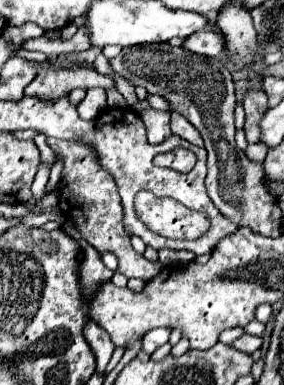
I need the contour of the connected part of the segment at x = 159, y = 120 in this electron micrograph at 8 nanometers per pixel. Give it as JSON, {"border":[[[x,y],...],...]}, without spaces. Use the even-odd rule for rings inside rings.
{"border":[[[148,109],[142,115],[142,121],[146,125],[148,131],[148,141],[150,143],[160,143],[162,139],[168,137],[170,129],[170,113],[168,111],[156,111],[156,109]]]}

